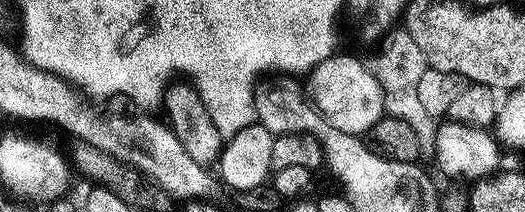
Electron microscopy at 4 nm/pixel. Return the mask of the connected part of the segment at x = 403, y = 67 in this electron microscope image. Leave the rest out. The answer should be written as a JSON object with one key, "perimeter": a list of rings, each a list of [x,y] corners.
{"perimeter":[[[405,29],[393,31],[389,32],[390,40],[383,45],[382,52],[374,60],[369,60],[368,66],[372,77],[376,77],[382,90],[385,110],[395,119],[408,121],[422,148],[430,149],[434,146],[436,119],[428,113],[428,109],[424,109],[424,105],[420,105],[420,89],[418,88],[420,77],[428,70],[426,59],[420,53],[420,45],[416,45],[416,41]]]}

